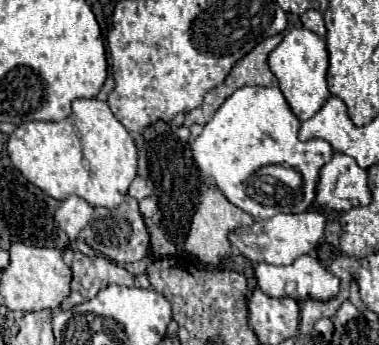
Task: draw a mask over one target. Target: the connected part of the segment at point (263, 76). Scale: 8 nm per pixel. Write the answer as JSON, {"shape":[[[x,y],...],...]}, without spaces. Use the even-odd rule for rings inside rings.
{"shape":[[[274,35],[264,39],[260,45],[256,45],[246,57],[242,57],[230,71],[230,75],[226,77],[226,81],[222,85],[218,85],[216,89],[212,89],[206,99],[204,105],[190,111],[186,115],[184,125],[190,127],[194,123],[208,123],[208,119],[212,119],[212,115],[218,111],[218,107],[240,87],[244,85],[264,85],[264,87],[274,87],[278,85],[274,73],[268,67],[268,55],[270,51],[282,41],[282,35]]]}

